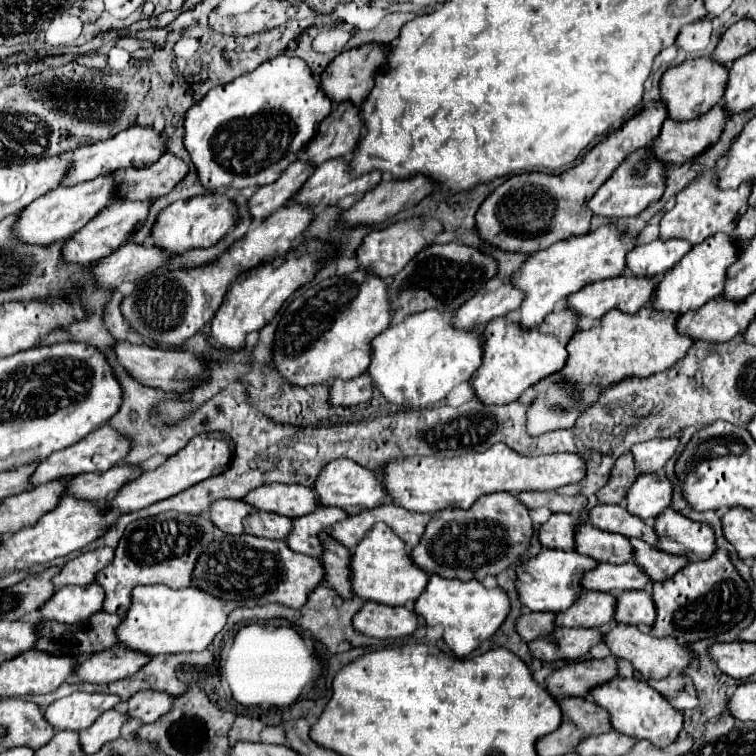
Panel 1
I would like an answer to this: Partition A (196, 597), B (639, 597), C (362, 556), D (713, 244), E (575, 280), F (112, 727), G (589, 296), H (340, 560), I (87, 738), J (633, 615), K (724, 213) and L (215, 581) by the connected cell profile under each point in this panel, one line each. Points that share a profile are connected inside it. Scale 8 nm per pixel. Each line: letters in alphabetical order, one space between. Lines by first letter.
A
B J
C
D
E
F I
G
H
K
L

